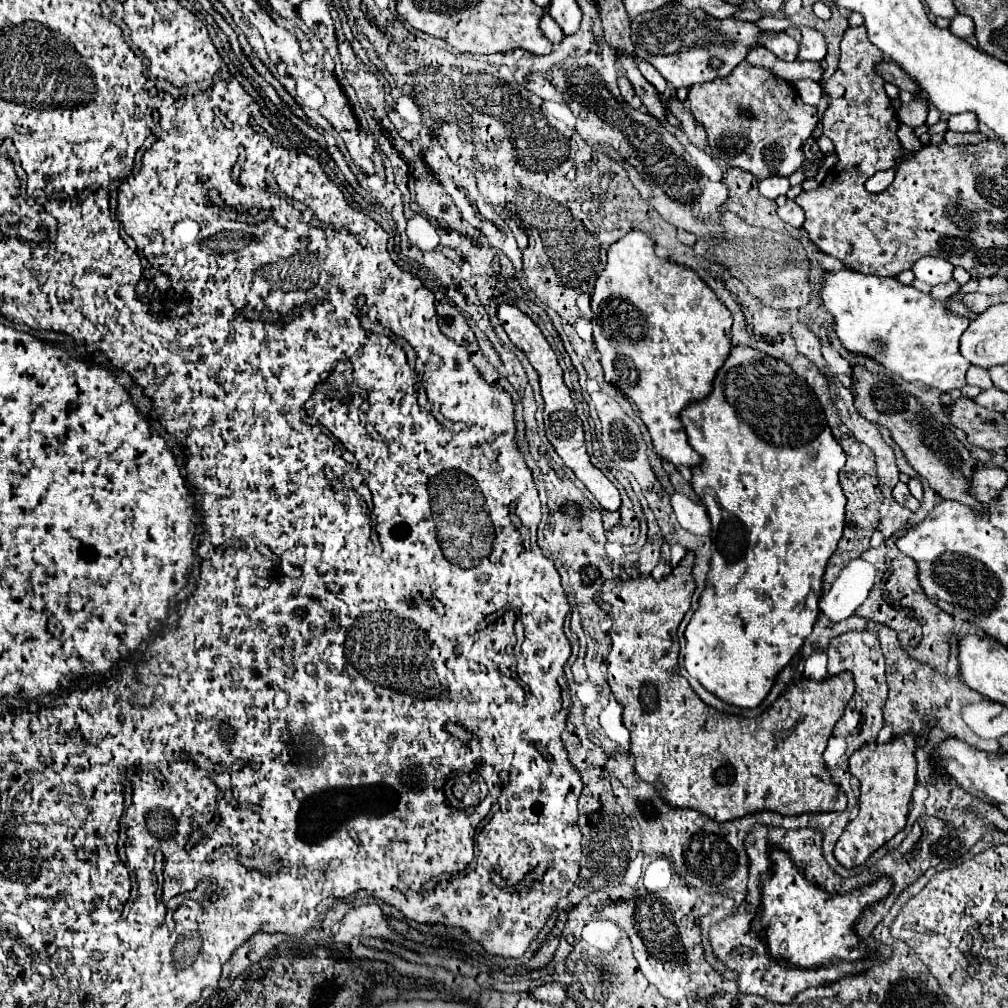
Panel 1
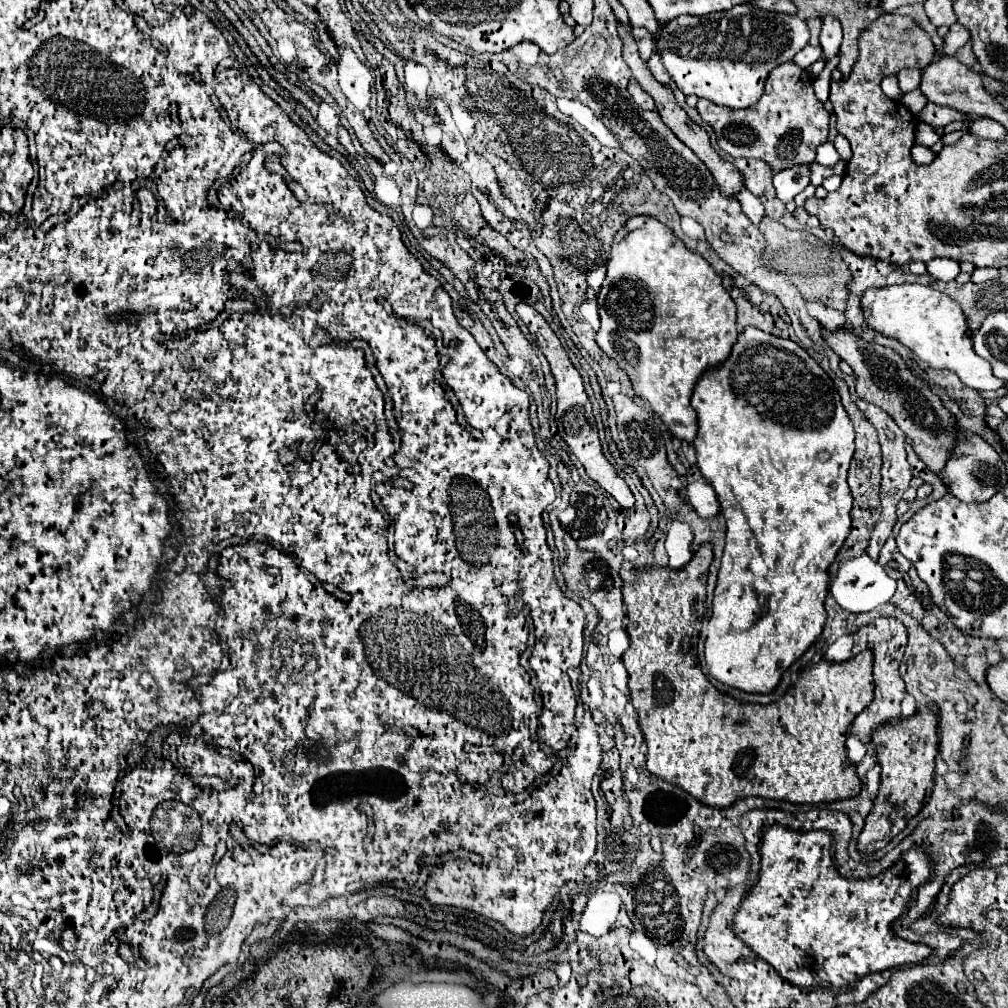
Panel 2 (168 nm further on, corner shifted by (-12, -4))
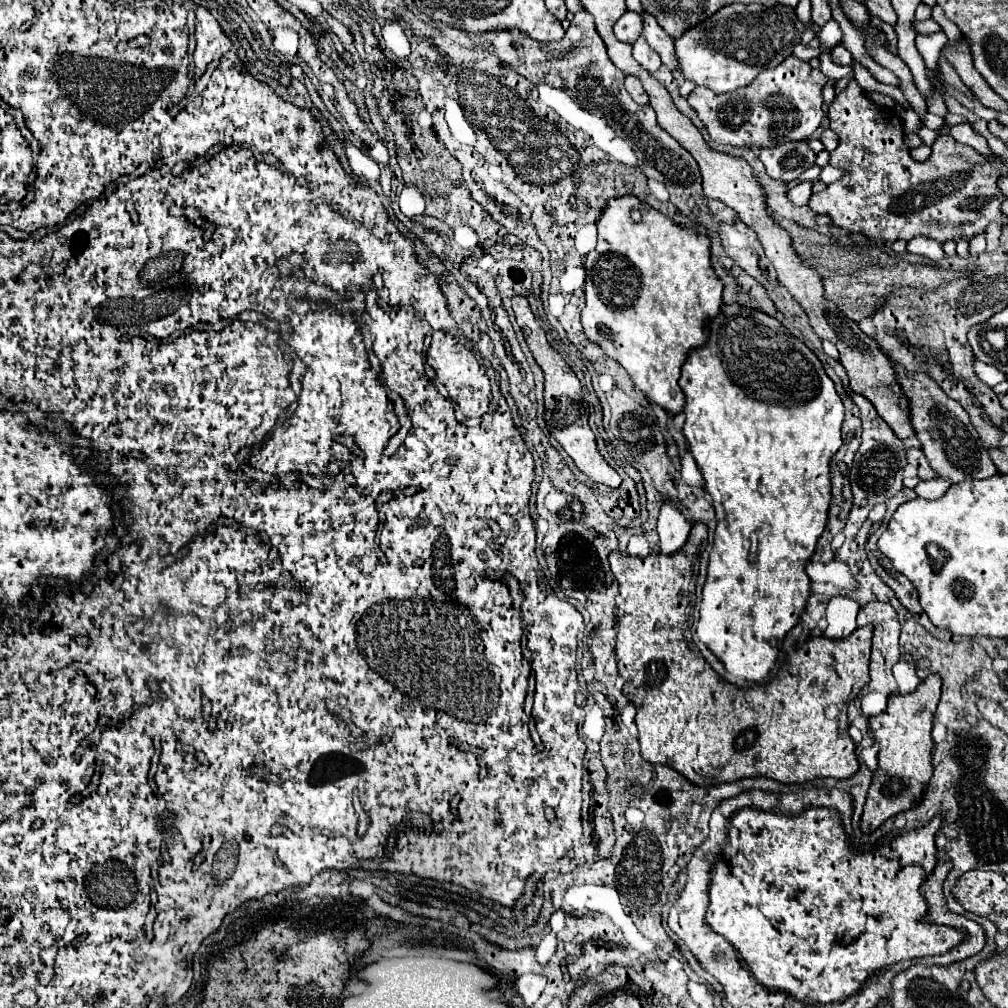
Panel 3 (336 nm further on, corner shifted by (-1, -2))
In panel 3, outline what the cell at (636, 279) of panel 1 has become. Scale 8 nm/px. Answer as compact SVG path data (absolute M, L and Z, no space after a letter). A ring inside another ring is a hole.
M631 194L611 198L595 224L599 230L597 246L585 256L585 308L581 310L585 334L629 372L637 390L667 412L677 414L685 406L683 390L677 384L681 366L691 348L703 346L709 340L707 322L719 314L723 302L723 284L715 276L709 260L711 240L691 228L675 224Z

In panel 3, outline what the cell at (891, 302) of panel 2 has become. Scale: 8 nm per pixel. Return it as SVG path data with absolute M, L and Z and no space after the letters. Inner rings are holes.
M975 362L975 374L987 384L987 386L995 386L999 382L1003 382L1005 374L999 368L993 368L991 364L985 362Z

